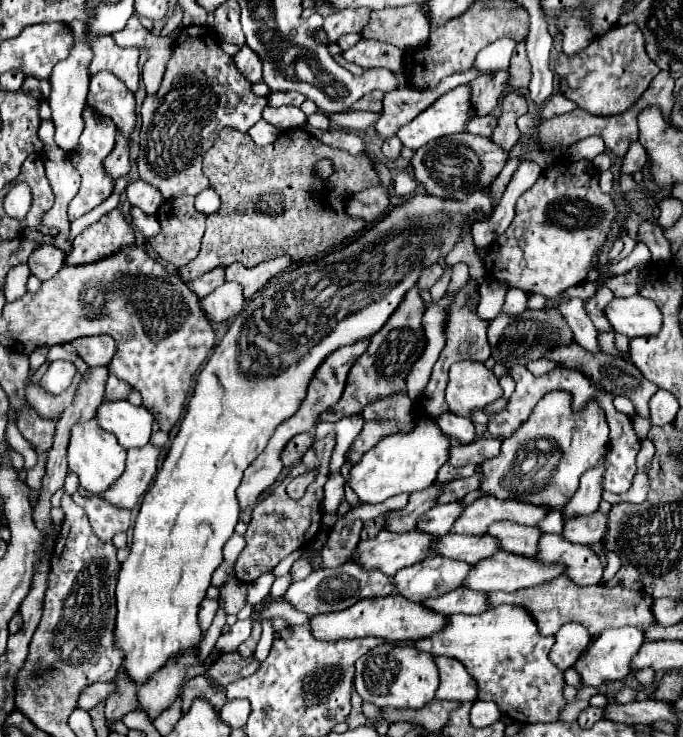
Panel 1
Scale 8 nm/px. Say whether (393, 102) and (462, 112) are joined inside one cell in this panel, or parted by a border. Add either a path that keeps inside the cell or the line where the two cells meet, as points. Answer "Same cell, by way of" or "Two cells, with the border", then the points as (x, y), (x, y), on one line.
Two cells, with the border (407, 124), (412, 122), (413, 118), (416, 118), (423, 110), (432, 106), (433, 102), (436, 102), (443, 94), (451, 91)

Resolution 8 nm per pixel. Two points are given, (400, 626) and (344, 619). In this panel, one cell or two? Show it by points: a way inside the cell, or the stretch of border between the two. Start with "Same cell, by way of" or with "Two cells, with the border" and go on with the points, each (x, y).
Same cell, by way of (361, 624)

